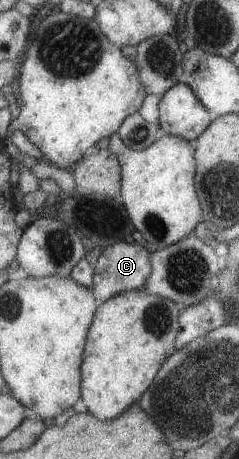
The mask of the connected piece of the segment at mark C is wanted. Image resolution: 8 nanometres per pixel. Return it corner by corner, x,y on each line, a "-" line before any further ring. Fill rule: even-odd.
123,240
102,249
93,265
94,299
101,303
127,290
141,290
150,273
149,255
141,245

